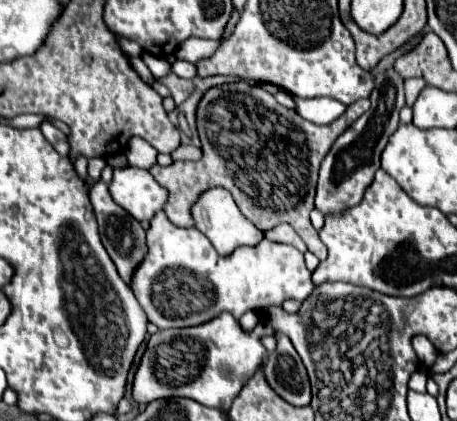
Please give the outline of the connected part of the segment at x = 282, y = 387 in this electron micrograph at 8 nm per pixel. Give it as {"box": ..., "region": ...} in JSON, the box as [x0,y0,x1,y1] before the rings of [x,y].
{"box":[265,333,311,405],"region":[[[285,333],[277,335],[277,349],[267,355],[265,375],[269,385],[291,405],[309,405],[311,389],[307,371]]]}

